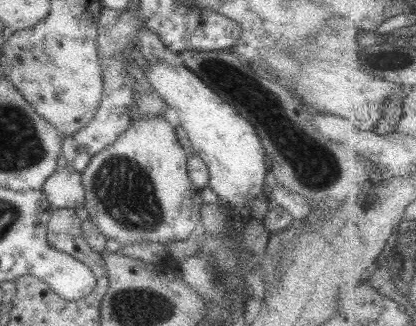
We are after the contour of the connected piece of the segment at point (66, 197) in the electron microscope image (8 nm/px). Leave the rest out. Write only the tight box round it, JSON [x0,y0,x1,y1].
[41,165,85,208]

